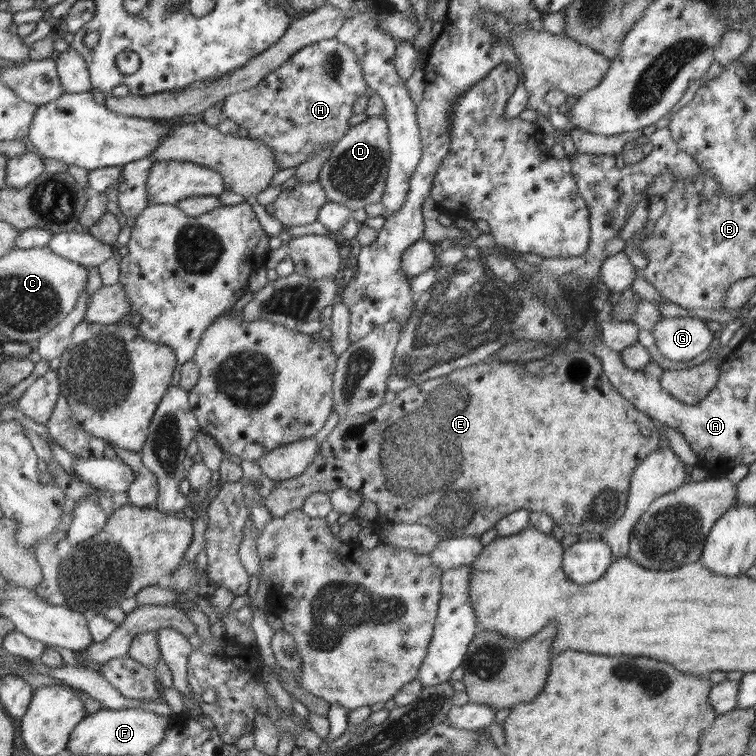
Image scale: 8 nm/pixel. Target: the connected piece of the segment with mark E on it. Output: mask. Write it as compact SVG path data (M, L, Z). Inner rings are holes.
M575 350L556 356L548 355L541 360L516 360L514 362L487 360L483 363L472 364L467 368L450 372L448 376L410 386L396 394L393 402L384 403L380 408L368 414L361 414L354 418L342 418L339 421L334 431L326 437L326 441L320 444L317 455L304 469L304 472L297 477L278 481L270 495L262 499L262 504L270 510L273 517L282 518L290 511L301 509L304 501L314 492L330 493L336 488L344 487L358 492L363 499L376 504L381 520L389 523L418 523L433 530L441 540L456 537L480 538L484 532L494 528L496 522L503 516L520 510L549 514L555 524L560 526L566 534L580 535L583 532L590 532L598 536L623 515L629 496L630 477L636 465L664 444L659 425L624 399L610 385L609 379L603 374L600 359L586 350Z

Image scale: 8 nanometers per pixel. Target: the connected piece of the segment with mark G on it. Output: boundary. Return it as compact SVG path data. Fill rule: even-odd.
M662 317L652 334L660 354L673 362L691 361L714 340L706 323L694 317Z

